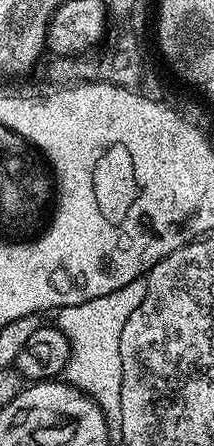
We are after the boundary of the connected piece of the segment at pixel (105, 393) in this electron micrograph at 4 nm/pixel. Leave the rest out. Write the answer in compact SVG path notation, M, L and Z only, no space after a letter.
M146 279L134 280L129 282L129 286L121 286L121 290L113 290L113 294L101 294L101 298L93 298L89 302L81 302L77 306L65 306L58 309L57 326L65 334L65 338L69 338L69 346L71 347L71 353L69 354L69 360L63 368L62 379L66 383L71 384L77 390L81 390L84 396L93 398L97 402L97 406L103 412L103 416L107 419L108 425L118 425L121 418L121 330L125 330L125 322L129 322L129 314L133 314L133 310L137 310L137 306L141 306L141 298L145 298L145 286L147 285Z

